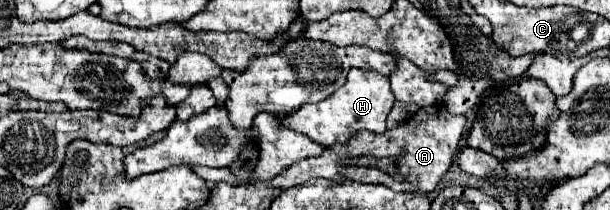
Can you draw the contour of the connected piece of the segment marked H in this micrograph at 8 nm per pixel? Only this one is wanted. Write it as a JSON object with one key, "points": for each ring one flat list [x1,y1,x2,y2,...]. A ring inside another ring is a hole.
{"points":[[350,69,348,79,344,87,340,87,336,93,332,93,328,99,312,105,300,107,296,113,282,119,282,125,308,135,316,143,330,147,336,143,346,143,352,133,360,129,368,129,372,133,384,133,386,131,386,115,390,113,394,105,394,95,390,91,390,81,386,75,380,75,376,71,364,71,364,69]]}

